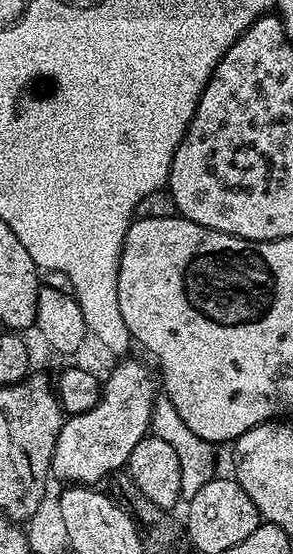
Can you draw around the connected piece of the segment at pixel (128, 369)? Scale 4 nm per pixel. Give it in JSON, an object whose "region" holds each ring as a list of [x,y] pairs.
{"region":[[[122,360],[117,363],[114,370],[104,378],[102,382],[102,397],[98,399],[97,404],[92,407],[91,410],[82,410],[78,414],[71,414],[65,419],[60,428],[60,436],[56,440],[56,448],[54,449],[54,455],[50,461],[50,469],[53,477],[63,478],[63,483],[66,484],[98,484],[101,478],[106,478],[110,473],[113,475],[115,472],[121,471],[123,467],[129,463],[130,457],[132,456],[132,448],[136,448],[136,444],[140,444],[142,438],[147,437],[148,431],[150,430],[150,417],[152,416],[152,408],[154,407],[154,397],[156,391],[156,382],[150,379],[150,374],[146,371],[146,366],[142,362],[126,362],[130,360]]]}

